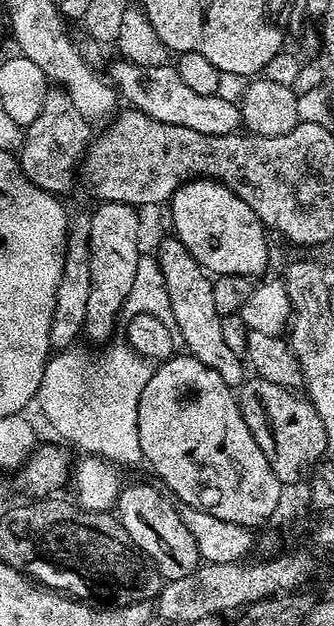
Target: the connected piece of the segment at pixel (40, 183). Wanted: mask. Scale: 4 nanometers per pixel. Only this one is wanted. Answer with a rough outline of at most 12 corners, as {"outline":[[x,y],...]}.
{"outline":[[48,88],[17,153],[23,174],[64,195],[92,140],[66,89]]}

